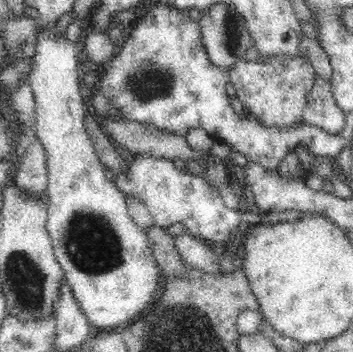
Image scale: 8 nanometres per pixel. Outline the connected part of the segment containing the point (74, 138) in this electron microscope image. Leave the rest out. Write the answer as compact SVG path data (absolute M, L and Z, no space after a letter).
M48 24L37 33L28 77L36 102L37 139L42 142L47 157L46 230L52 238L54 254L68 286L94 331L120 330L140 320L143 312L152 307L161 293L160 276L164 274L153 257L152 248L148 246L148 238L133 222L124 194L106 178L105 167L85 132L85 96L80 92L78 82L78 47L72 45L66 36L56 36L54 31L54 24Z

